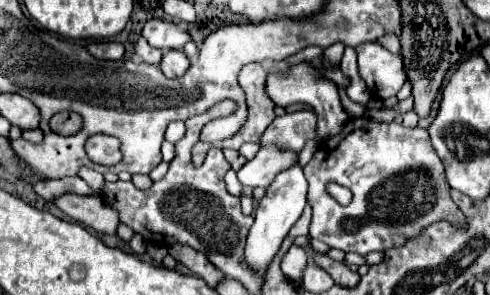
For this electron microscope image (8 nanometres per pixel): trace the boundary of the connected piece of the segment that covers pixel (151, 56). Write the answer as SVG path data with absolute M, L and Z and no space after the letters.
M140 37L138 43L136 43L136 55L144 63L152 63L152 65L158 65L160 59L162 59L162 51L156 49L156 47L152 47L152 45L148 45L148 41L144 37Z

